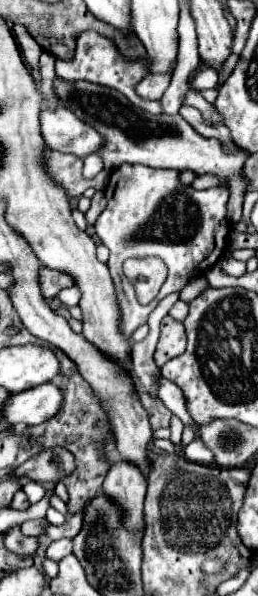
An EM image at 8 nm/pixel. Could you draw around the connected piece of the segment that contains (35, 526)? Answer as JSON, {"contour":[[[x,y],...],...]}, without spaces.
{"contour":[[[37,519],[37,521],[27,521],[27,523],[23,523],[21,525],[21,533],[23,535],[37,535],[39,537],[39,533],[43,533],[43,519]]]}

